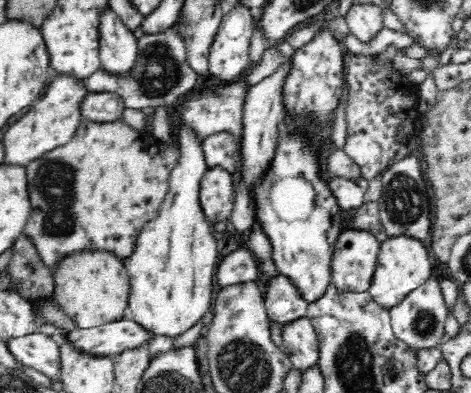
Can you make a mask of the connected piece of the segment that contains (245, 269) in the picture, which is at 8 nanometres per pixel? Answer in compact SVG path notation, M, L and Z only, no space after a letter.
M248 248L232 251L221 261L216 276L221 288L238 283L261 282L259 258Z

